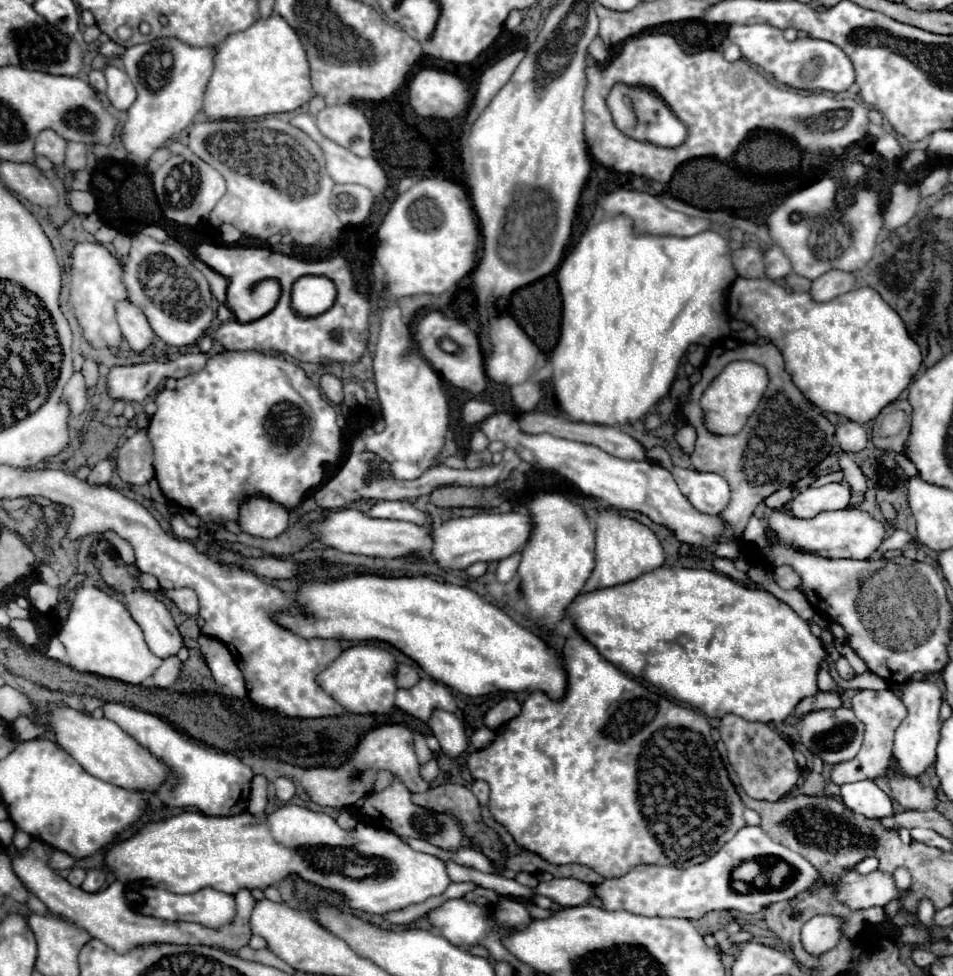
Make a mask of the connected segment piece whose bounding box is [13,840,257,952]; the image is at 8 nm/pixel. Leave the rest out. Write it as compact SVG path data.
M33 840L29 852L25 856L19 856L13 860L13 870L19 876L19 880L53 912L59 914L75 924L79 924L81 928L85 928L93 938L105 942L107 946L111 946L115 952L127 952L135 946L141 944L203 944L203 946L219 946L223 950L235 950L241 948L249 942L251 938L251 928L249 928L249 916L255 908L255 898L249 890L239 890L235 894L235 902L237 902L237 916L233 920L233 924L229 924L223 930L211 930L199 924L191 924L191 922L167 922L167 920L159 920L159 918L151 918L151 916L143 916L137 914L129 908L125 896L123 896L123 882L113 882L109 884L105 890L99 892L85 892L83 888L71 886L65 878L61 878L59 874L55 874L49 866L47 866L47 856L49 856L51 848L39 840Z

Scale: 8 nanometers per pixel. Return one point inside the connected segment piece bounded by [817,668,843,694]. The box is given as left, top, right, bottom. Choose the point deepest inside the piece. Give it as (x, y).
(826, 684)

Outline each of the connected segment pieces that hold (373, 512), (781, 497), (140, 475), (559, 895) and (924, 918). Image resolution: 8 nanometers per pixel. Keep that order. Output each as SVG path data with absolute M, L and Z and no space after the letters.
M377 502L369 510L371 518L389 518L389 520L405 520L405 522L415 522L415 524L429 524L427 516L419 512L411 502Z
M781 488L781 490L773 492L771 496L767 496L767 498L765 498L765 504L767 504L769 508L773 508L773 510L779 510L779 508L783 508L787 502L791 502L791 498L793 498L791 488Z
M137 430L127 438L117 454L117 474L127 484L143 486L153 478L153 448L147 430Z
M553 878L551 882L539 882L535 890L543 896L549 896L563 908L581 906L591 898L597 898L595 886L577 878Z
M921 898L917 902L917 918L925 926L933 924L933 902L929 898Z

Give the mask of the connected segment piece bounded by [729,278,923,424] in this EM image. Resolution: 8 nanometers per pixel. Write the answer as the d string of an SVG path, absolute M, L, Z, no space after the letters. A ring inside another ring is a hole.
M737 278L731 286L729 302L737 302L739 318L749 322L761 338L771 340L781 350L787 372L807 400L825 412L833 412L857 424L867 424L885 404L897 400L919 372L923 356L917 342L909 336L901 316L873 288L855 288L835 300L815 304L807 292L785 290L769 278Z

